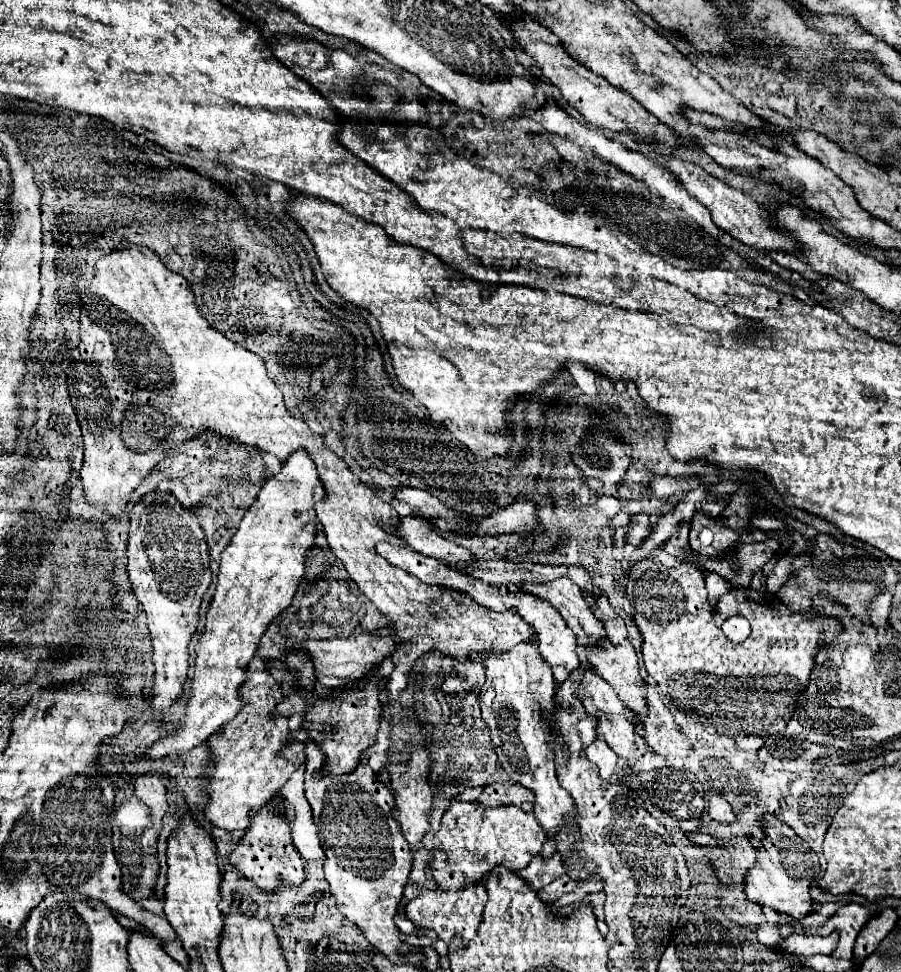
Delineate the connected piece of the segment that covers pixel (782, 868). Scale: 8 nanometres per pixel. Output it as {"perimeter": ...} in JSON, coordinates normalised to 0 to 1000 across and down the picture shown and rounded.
{"perimeter":[[[848,838],[848,841],[844,841],[844,845],[846,847],[850,845],[848,863],[846,863],[846,869],[839,873],[839,888],[837,888],[837,892],[826,900],[826,919],[828,919],[828,923],[835,929],[852,931],[859,937],[870,939],[870,941],[888,948],[901,935],[901,931],[895,925],[895,904],[888,904],[888,884],[895,882],[890,878],[903,878],[903,876],[886,859],[881,859],[881,867],[875,869],[879,873],[863,873],[861,869],[857,869],[852,873],[852,861],[861,861],[859,859],[861,853],[857,853],[857,851],[852,853],[852,845],[866,845],[866,843],[861,838]]]}

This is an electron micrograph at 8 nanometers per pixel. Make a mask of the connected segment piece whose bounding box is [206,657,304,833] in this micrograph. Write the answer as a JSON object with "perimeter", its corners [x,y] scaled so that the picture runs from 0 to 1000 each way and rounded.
{"perimeter":[[[282,676],[275,684],[273,701],[266,707],[266,719],[271,725],[262,740],[257,740],[238,762],[231,762],[238,775],[238,795],[231,808],[233,824],[229,828],[229,843],[233,849],[253,857],[271,857],[277,834],[297,826],[337,783],[337,766],[333,762],[320,764],[320,740],[300,738],[302,727],[313,719],[313,709],[306,699],[295,692],[293,678]]]}

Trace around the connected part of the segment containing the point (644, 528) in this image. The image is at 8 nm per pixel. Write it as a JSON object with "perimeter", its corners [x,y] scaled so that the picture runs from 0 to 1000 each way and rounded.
{"perimeter":[[[701,530],[699,536],[699,546],[697,546],[697,559],[704,563],[710,563],[715,555],[719,555],[724,548],[724,538],[719,536],[717,530]]]}

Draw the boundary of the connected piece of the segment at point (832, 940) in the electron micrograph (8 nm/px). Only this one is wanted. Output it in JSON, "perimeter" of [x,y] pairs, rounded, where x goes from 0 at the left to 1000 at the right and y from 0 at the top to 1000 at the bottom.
{"perimeter":[[[926,958],[923,962],[875,962],[868,966],[859,976],[872,983],[921,983],[930,970],[930,960]]]}

